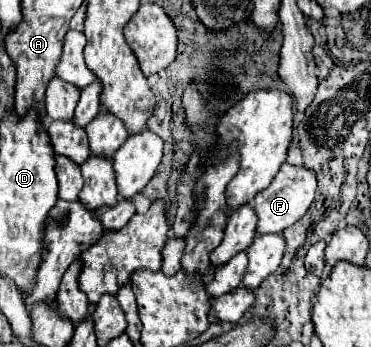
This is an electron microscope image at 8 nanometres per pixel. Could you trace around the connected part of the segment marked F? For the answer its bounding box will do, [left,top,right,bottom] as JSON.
[251,163,317,233]

